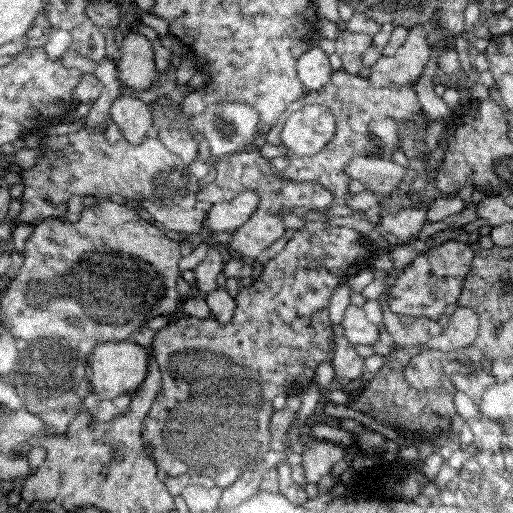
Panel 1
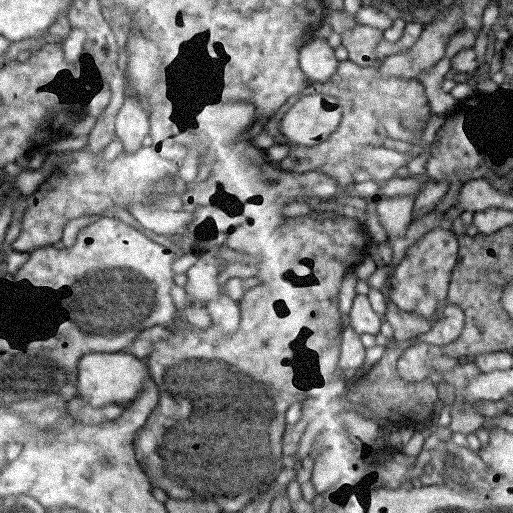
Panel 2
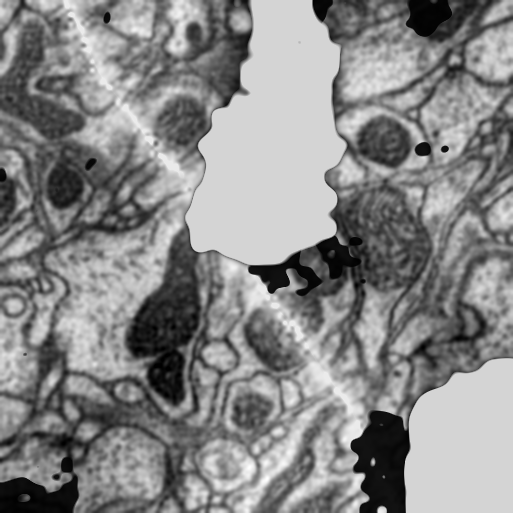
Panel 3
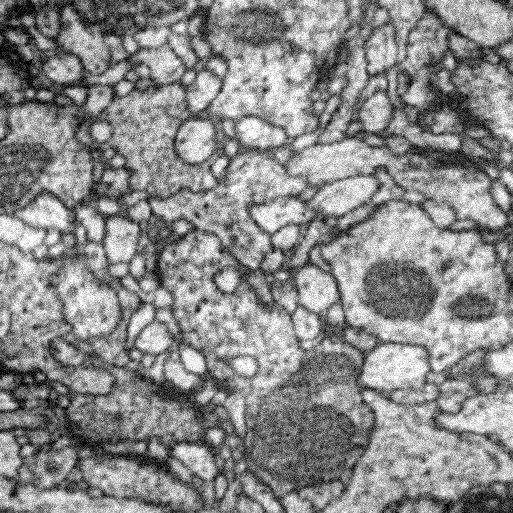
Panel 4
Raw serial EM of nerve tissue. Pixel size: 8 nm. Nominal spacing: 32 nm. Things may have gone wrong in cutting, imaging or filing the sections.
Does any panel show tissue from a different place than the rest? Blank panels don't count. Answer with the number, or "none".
3

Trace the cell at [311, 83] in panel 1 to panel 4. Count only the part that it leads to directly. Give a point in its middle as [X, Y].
[202, 91]

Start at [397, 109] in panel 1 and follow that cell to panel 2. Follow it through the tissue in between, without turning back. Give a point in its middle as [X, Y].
[365, 96]

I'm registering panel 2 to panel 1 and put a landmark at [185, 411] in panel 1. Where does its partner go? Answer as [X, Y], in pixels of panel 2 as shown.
[186, 431]

